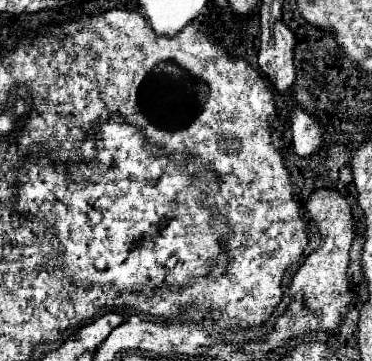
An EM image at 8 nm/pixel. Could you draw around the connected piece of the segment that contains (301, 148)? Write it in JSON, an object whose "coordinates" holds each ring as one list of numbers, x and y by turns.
{"coordinates":[[301,107,293,111,291,131,293,131,293,149,297,155,309,157,321,147,321,125,309,111]]}

